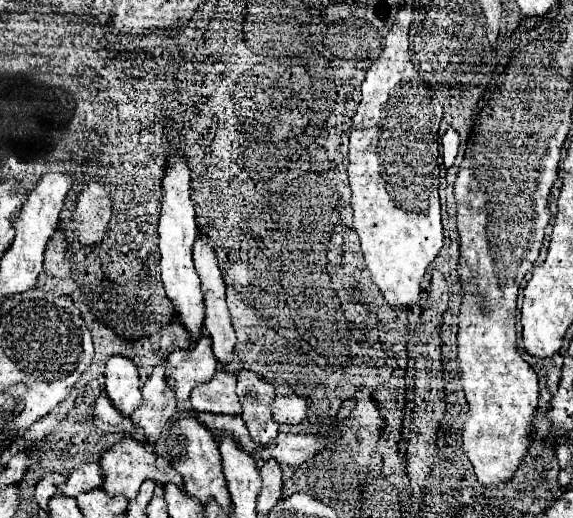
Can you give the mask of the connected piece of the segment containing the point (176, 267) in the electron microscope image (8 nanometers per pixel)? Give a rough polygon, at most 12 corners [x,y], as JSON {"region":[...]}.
{"region":[[168,156],[158,224],[162,284],[196,342],[206,310],[192,246],[190,170]]}

